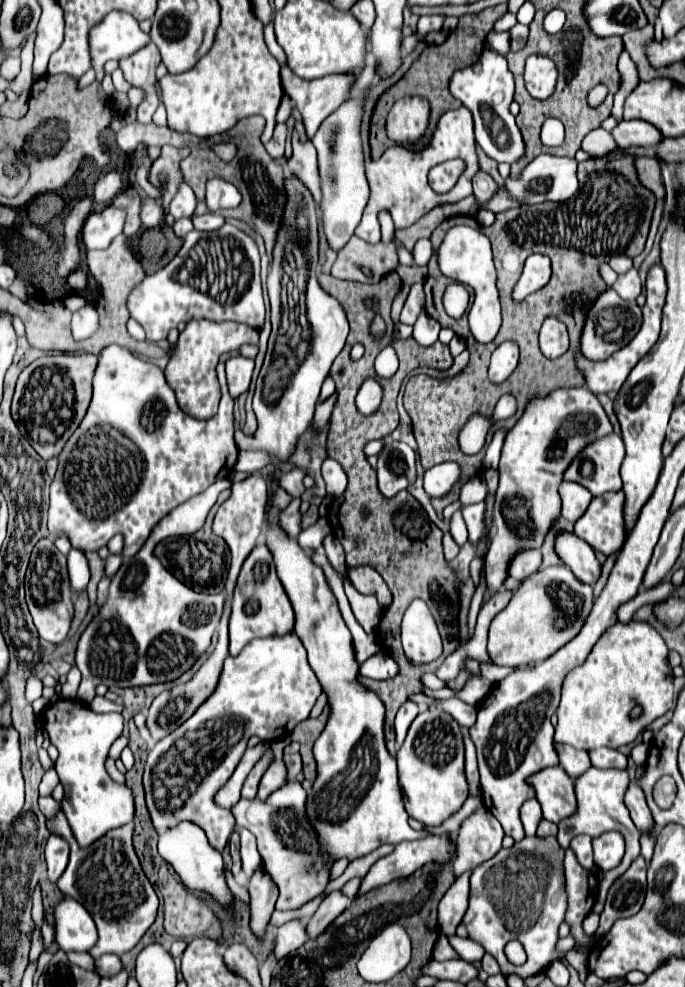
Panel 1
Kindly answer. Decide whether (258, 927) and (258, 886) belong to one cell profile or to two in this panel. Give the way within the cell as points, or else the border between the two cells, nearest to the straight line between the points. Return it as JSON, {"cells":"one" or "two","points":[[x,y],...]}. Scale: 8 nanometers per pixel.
{"cells":"one","points":[[260,906]]}

